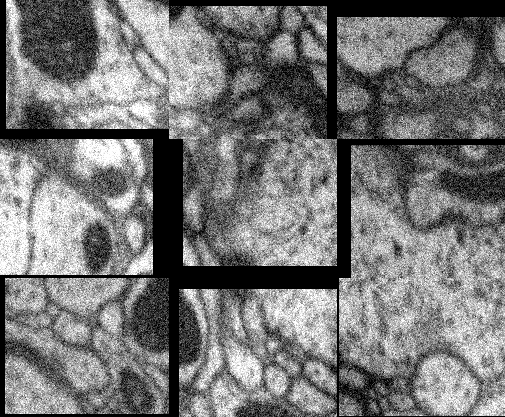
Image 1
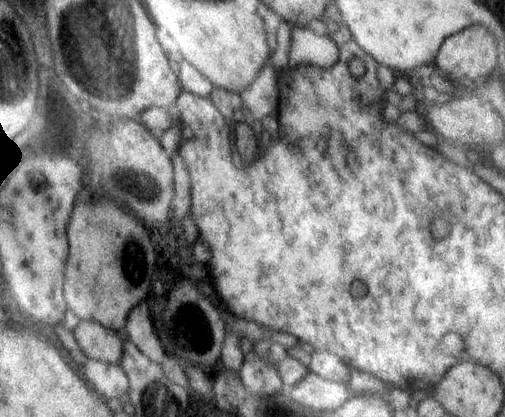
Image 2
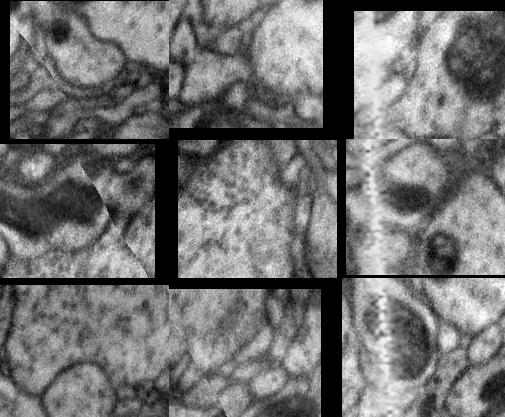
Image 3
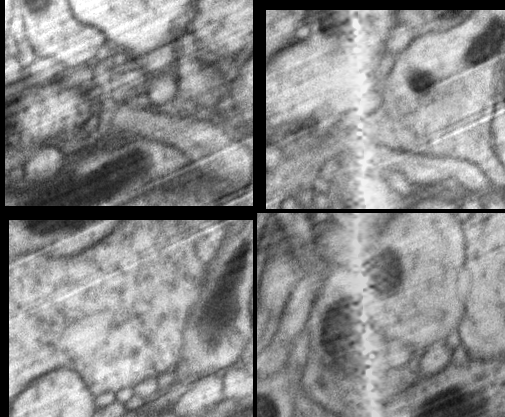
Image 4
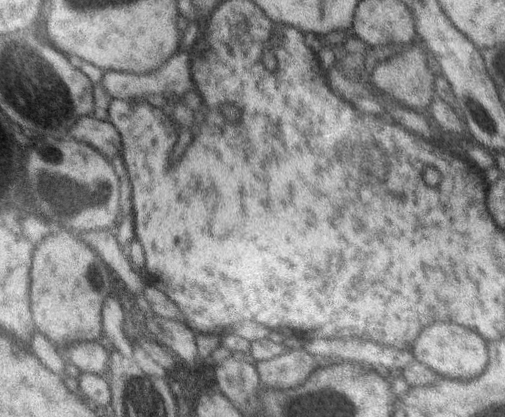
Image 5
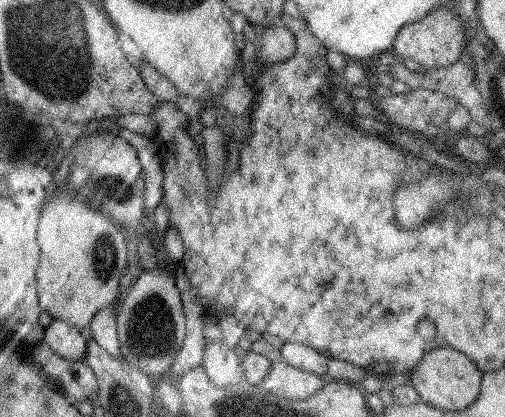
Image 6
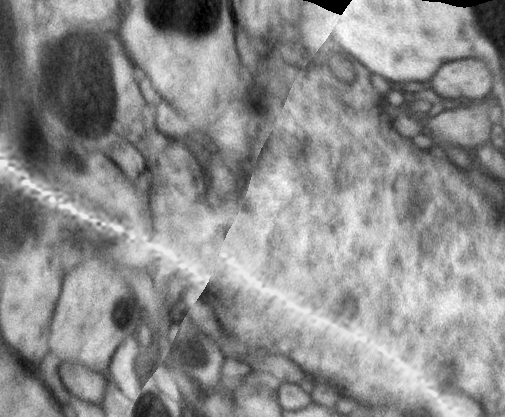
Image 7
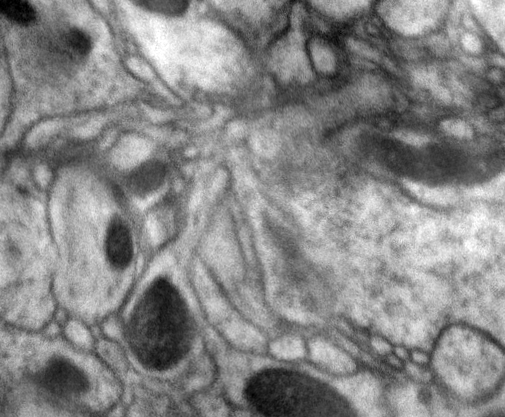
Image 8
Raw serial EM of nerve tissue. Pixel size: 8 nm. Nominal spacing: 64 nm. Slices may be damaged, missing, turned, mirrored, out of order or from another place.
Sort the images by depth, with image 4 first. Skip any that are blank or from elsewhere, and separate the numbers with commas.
4, 8, 3, 1, 6, 2, 7, 5

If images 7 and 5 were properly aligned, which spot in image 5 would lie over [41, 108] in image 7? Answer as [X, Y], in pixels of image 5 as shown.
[5, 115]

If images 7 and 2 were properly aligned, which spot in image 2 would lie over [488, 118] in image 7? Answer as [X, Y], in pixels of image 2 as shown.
[496, 106]

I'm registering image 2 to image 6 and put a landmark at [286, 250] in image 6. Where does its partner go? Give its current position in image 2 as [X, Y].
[325, 252]

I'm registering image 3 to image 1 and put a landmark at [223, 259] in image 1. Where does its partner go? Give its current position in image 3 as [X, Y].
[307, 294]

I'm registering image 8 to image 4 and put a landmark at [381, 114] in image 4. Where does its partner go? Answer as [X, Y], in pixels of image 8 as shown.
[122, 73]

